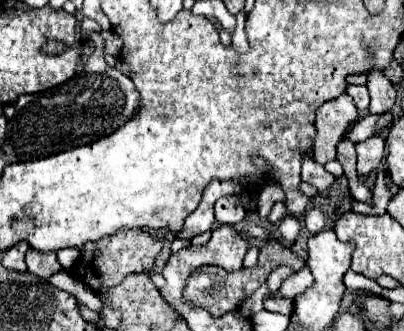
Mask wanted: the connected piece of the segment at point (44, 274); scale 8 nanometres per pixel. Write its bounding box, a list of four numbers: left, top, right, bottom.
[25,248,61,280]

